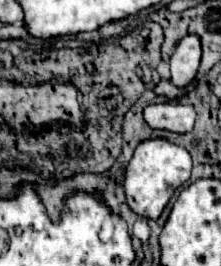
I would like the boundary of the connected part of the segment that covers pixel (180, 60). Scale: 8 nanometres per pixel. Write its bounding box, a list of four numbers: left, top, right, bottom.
[170,34,200,88]

